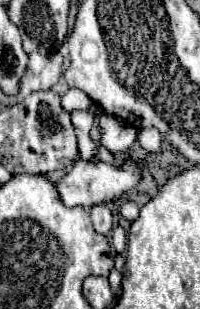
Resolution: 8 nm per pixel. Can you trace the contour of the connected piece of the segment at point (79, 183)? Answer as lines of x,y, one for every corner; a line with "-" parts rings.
126,157
120,165
104,163
104,161
84,161
78,159
72,167
72,171
56,183
56,189
60,193
60,199
66,207
94,207
100,203
112,203
122,197
122,193
128,193
142,181
142,163
134,157

